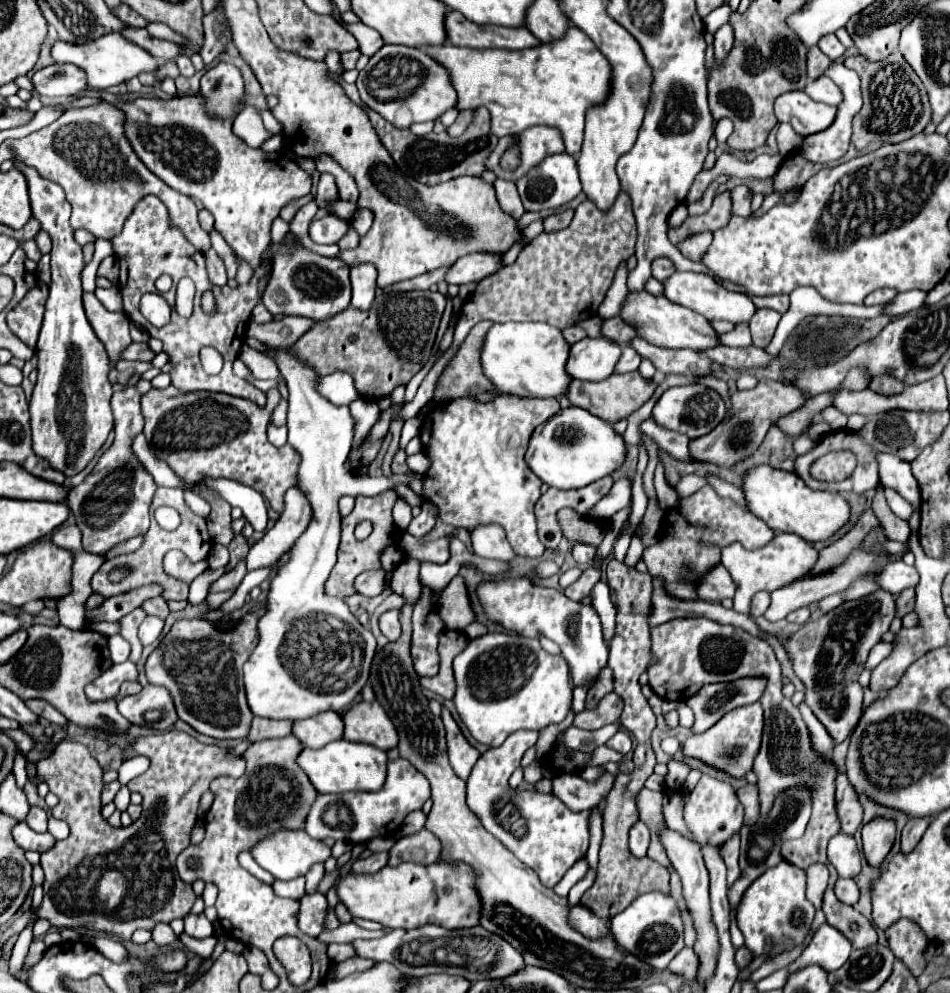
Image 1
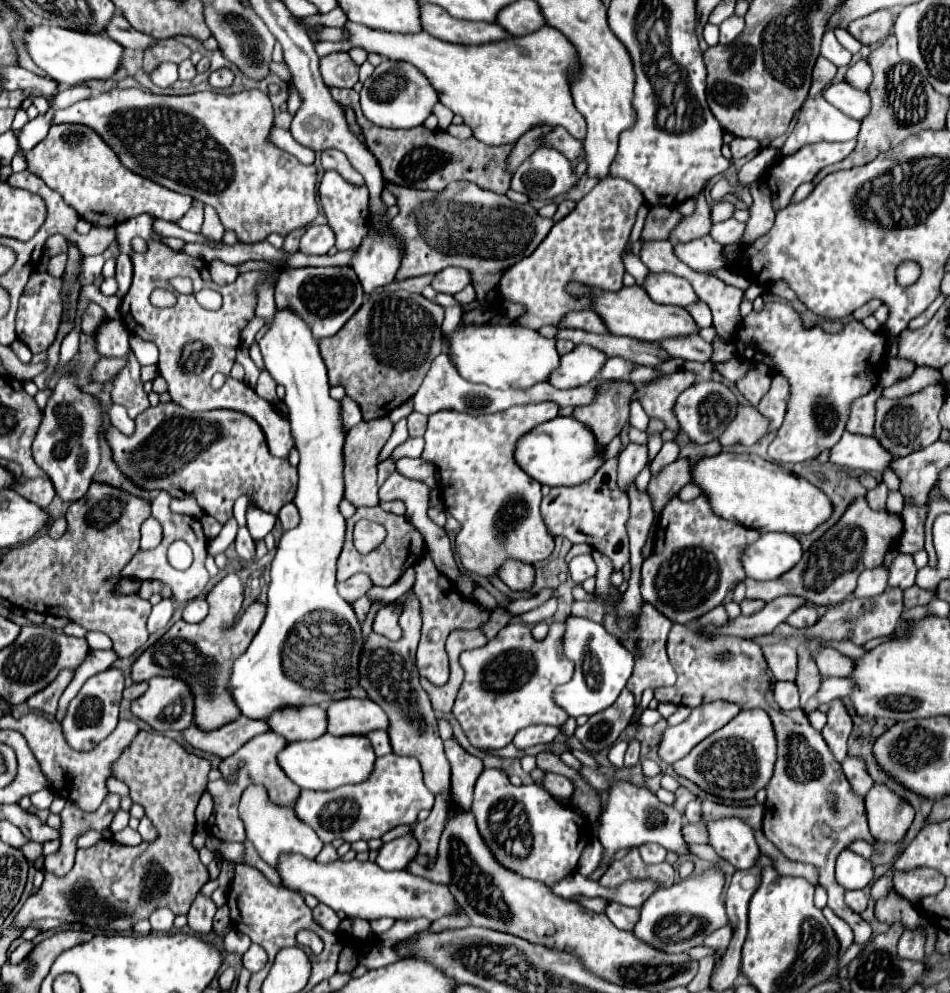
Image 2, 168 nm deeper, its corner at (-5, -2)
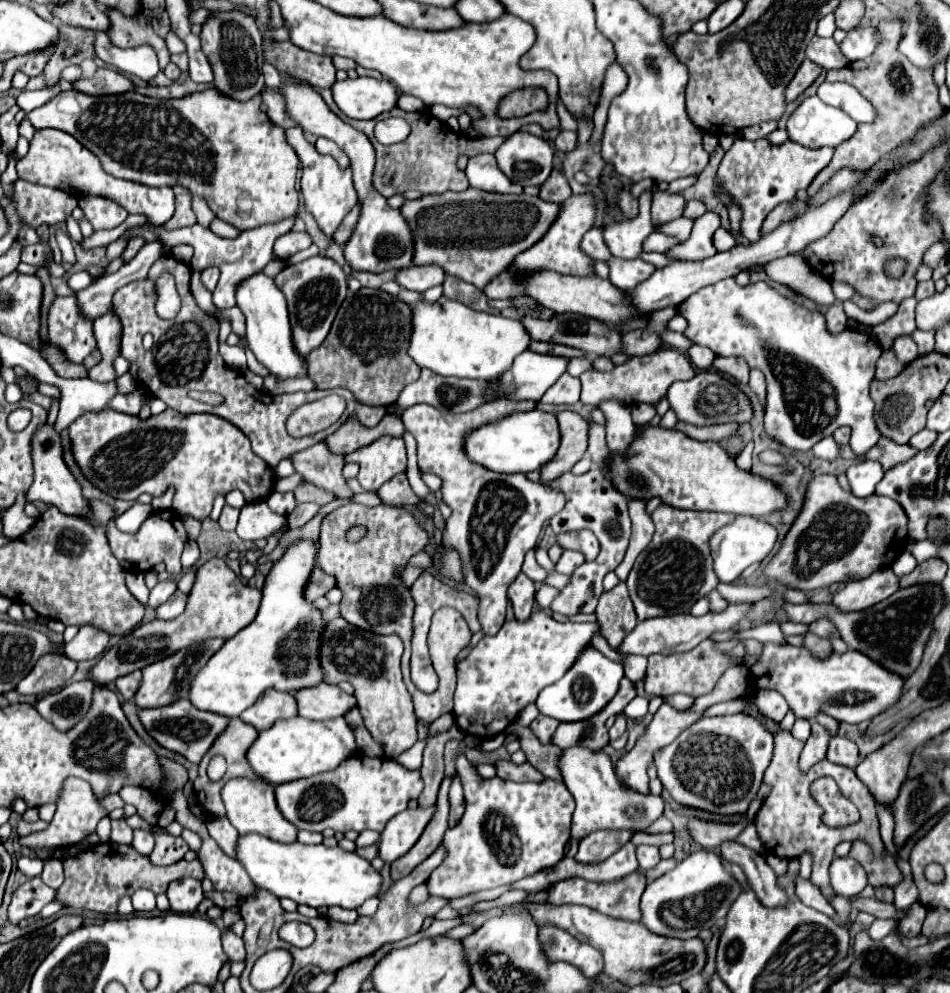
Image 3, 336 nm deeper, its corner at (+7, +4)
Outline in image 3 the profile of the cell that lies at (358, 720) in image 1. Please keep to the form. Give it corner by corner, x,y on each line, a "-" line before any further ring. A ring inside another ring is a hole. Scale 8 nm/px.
316,685
310,689
300,689
296,693
298,713
310,721
328,721
344,717
352,707
356,707
356,697
344,693
338,685

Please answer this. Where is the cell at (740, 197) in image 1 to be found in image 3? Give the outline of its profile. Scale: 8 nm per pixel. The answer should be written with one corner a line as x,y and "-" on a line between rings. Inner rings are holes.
692,199
692,201
688,201
688,205
686,205
686,209
684,209
684,217
696,219
696,217
702,217
706,211
708,211
708,209
706,209
706,205
704,205
702,201

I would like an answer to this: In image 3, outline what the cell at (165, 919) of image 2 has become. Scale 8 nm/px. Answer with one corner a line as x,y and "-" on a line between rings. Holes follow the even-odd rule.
138,889
132,895
132,905
134,905
136,913
148,915
148,913
156,911
156,895
152,891
148,891
148,889

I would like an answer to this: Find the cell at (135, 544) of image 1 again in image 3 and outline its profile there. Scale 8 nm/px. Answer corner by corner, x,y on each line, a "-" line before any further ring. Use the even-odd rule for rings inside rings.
134,503
126,513
116,517
116,527
124,533
136,533
142,527
142,523
152,515
152,511
152,505

